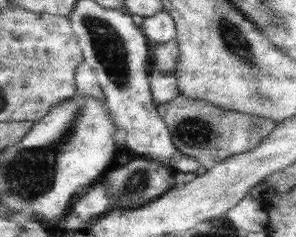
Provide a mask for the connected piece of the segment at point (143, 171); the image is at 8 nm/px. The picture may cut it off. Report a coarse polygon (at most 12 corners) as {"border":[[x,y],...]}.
{"border":[[154,161],[108,167],[112,211],[138,209],[175,186]]}

